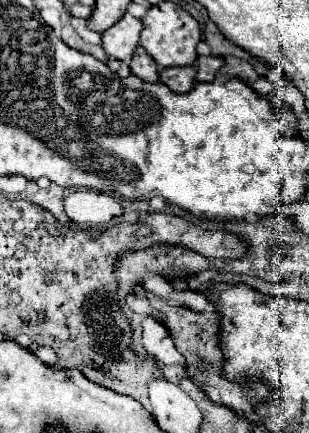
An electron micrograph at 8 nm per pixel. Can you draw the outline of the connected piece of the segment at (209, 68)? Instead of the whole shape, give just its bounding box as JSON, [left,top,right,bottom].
[196,56,224,82]

